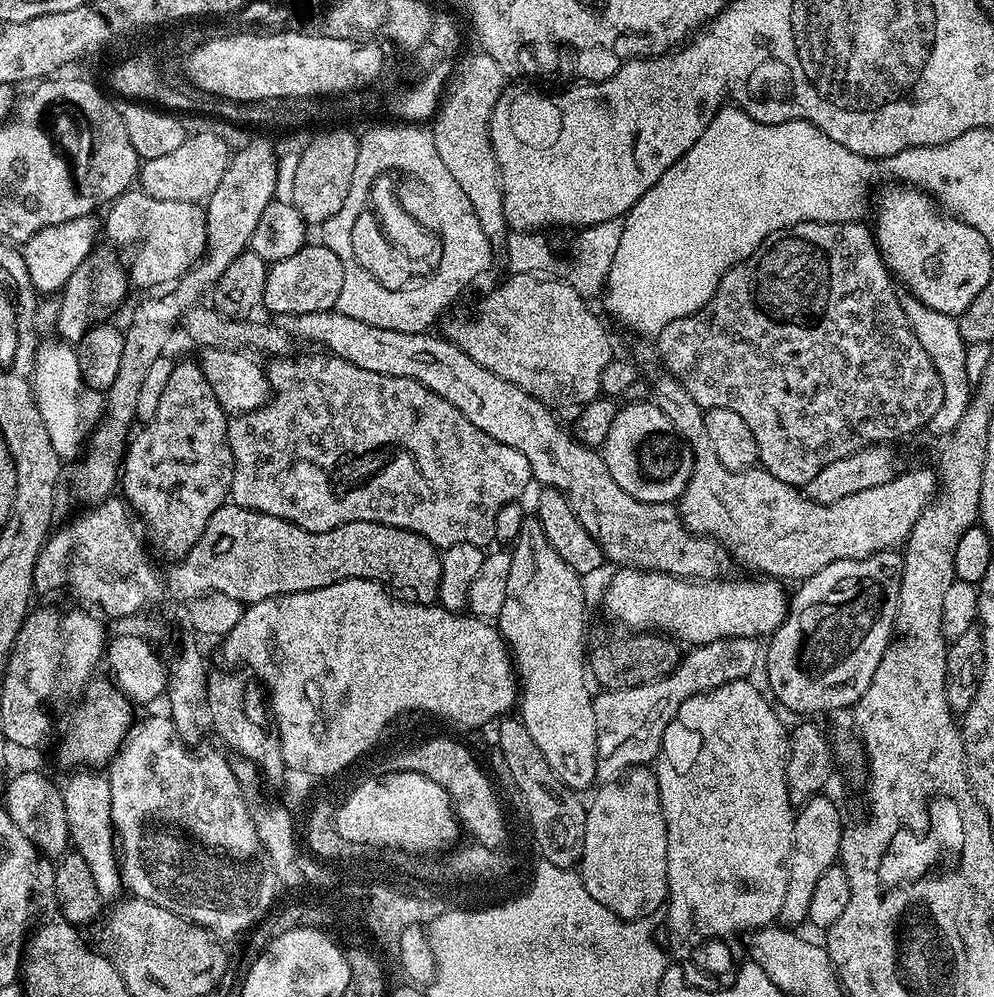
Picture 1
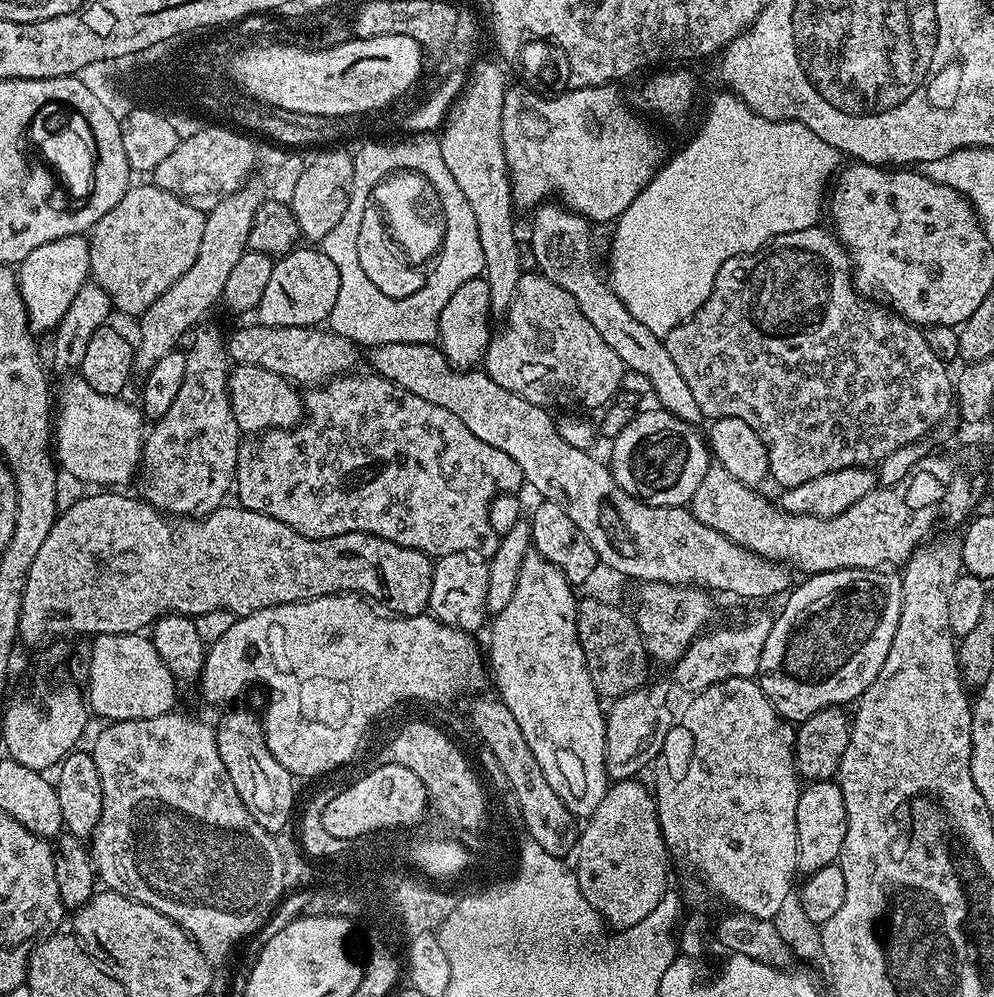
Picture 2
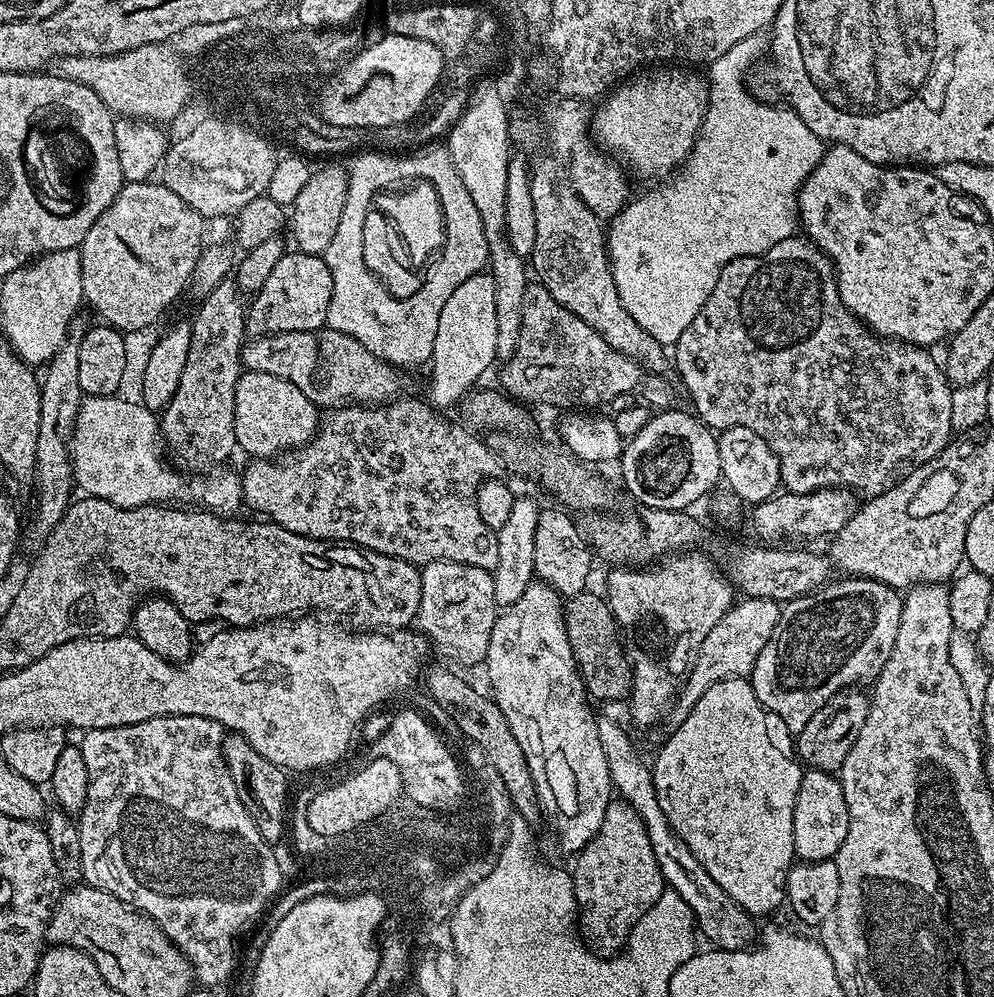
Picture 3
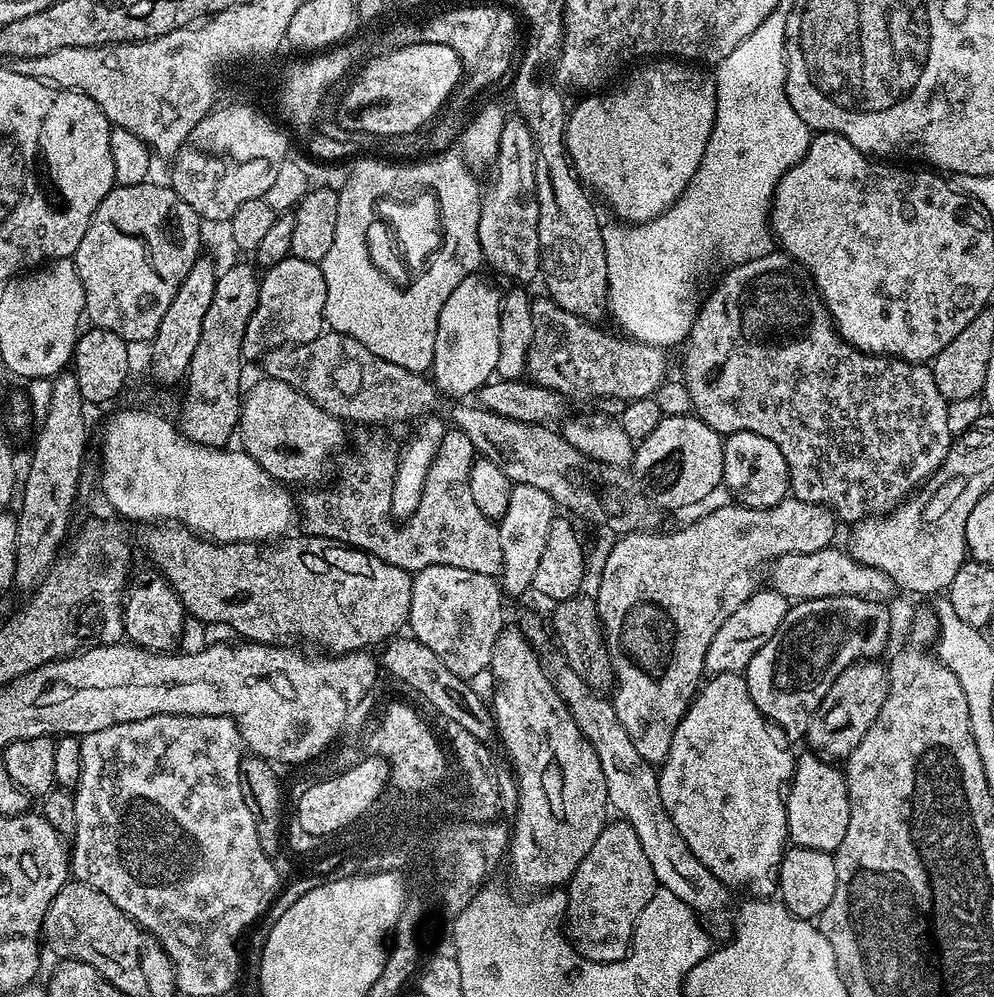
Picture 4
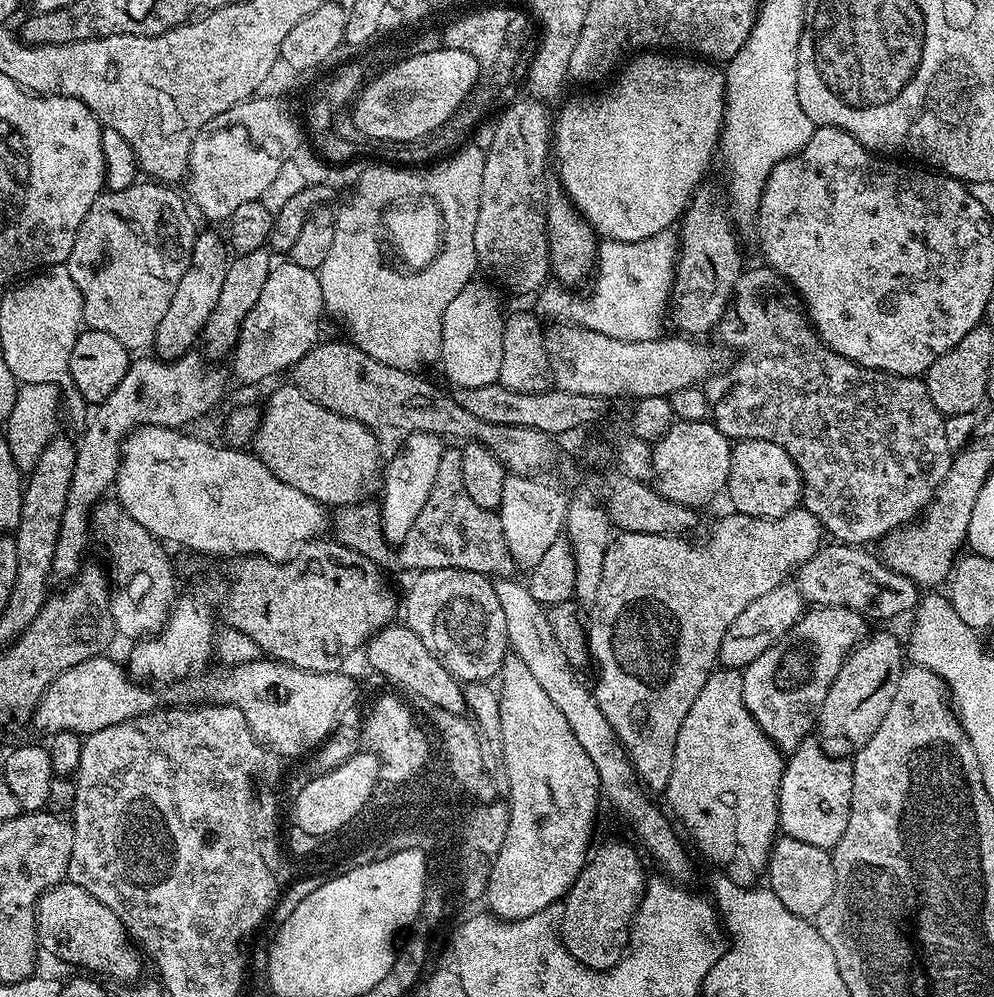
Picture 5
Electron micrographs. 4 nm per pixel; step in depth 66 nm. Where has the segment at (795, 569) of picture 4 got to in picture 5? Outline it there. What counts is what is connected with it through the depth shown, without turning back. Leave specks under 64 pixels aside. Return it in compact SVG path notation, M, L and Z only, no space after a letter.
M839 542L825 543L814 558L801 564L794 573L794 587L808 606L849 608L869 621L892 620L903 612L911 613L918 599L917 585L910 578L890 570L879 555L863 547Z

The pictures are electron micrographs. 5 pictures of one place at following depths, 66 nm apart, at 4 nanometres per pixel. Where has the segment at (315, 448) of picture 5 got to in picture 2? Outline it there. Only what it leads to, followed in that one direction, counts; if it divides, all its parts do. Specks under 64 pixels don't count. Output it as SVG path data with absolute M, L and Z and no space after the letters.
M236 364L228 374L228 397L241 433L259 434L270 428L299 425L302 420L302 396L295 390L284 377L262 370L262 366Z

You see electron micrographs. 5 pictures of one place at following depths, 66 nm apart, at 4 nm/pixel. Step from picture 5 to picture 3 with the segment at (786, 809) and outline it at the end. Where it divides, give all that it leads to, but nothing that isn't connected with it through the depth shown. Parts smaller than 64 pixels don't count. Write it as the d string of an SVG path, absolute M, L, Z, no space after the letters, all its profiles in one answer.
M817 768L805 771L802 782L798 786L794 806L794 850L797 857L804 862L833 859L846 838L846 830L850 830L850 814L846 810L846 794L842 794L839 779L833 773L823 772Z

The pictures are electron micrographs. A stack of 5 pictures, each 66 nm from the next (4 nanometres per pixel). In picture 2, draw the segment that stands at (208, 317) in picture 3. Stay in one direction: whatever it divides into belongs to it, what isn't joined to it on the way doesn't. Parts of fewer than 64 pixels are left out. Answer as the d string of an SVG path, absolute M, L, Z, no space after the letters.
M201 323L191 337L192 345L184 352L186 374L182 377L182 386L178 389L170 410L166 410L166 414L162 414L162 418L147 429L144 437L144 455L138 469L139 495L149 504L153 504L159 512L173 518L209 516L213 510L227 501L224 499L230 496L236 479L236 463L242 433L232 413L228 397L230 361L226 336L223 331L220 333L214 325L208 323Z

